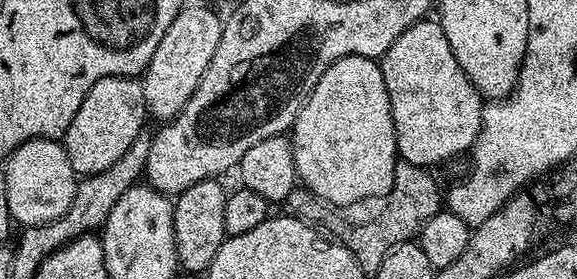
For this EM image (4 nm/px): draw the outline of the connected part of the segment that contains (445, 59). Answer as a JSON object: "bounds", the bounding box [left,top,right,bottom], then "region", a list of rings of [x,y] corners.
{"bounds":[379,20,483,167],"region":[[[440,20],[416,21],[407,27],[379,58],[379,64],[383,83],[387,83],[400,160],[434,167],[472,150],[481,130],[483,98],[459,67]]]}

